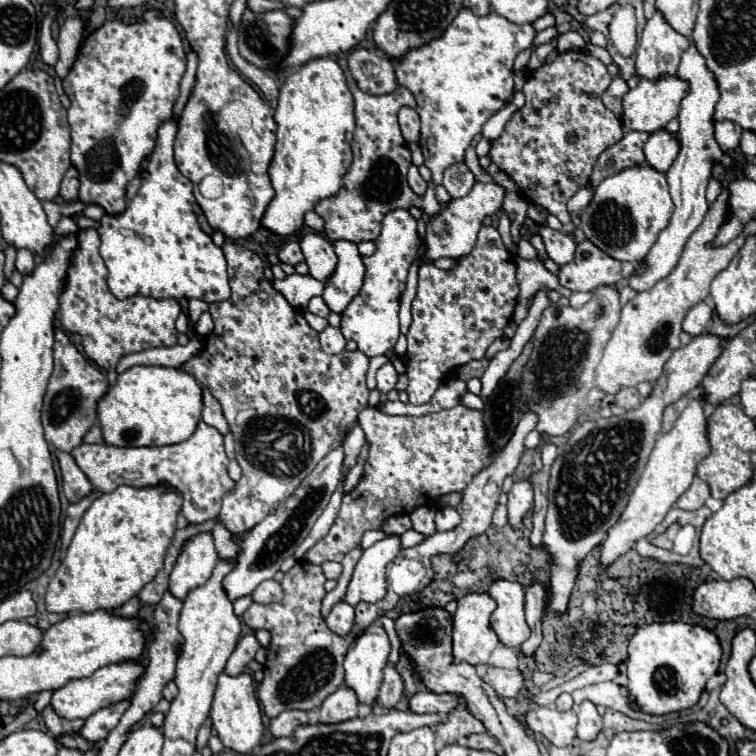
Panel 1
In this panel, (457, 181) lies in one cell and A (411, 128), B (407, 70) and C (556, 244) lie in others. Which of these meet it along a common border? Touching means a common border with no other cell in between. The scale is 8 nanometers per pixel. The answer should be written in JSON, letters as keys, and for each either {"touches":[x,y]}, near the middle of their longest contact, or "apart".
{"A":"apart","B":{"touches":[446,168]},"C":"apart"}

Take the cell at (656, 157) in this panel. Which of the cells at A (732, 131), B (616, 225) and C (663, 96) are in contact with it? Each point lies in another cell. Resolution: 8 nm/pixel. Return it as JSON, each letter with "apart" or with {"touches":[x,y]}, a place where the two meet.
{"A":"apart","B":{"touches":[654,168]},"C":{"touches":[656,130]}}

